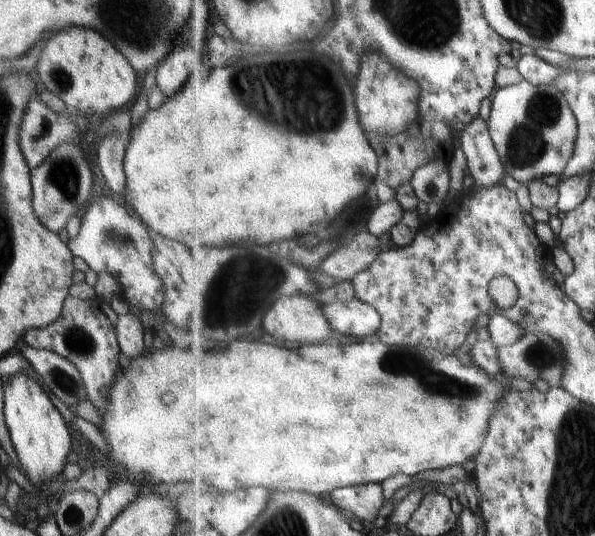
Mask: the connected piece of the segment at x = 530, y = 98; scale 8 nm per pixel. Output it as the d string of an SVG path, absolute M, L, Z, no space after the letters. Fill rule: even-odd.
M524 79L521 84L510 87L498 87L493 94L492 112L488 123L497 150L507 167L507 174L513 177L521 185L524 182L536 181L537 179L557 174L562 176L568 169L576 153L576 142L579 134L579 123L568 98L555 84L536 85Z

